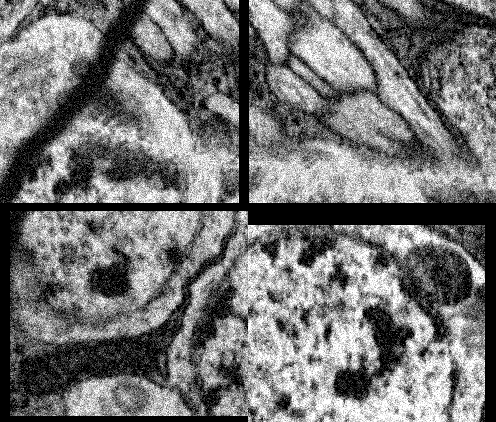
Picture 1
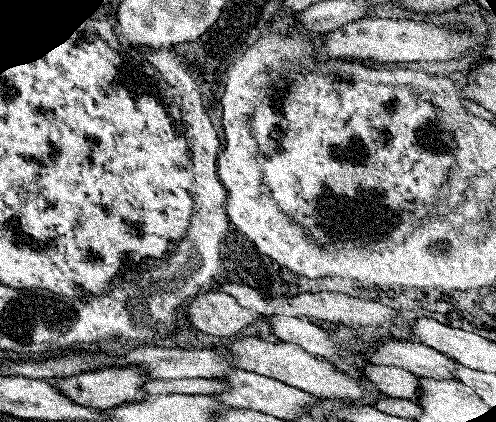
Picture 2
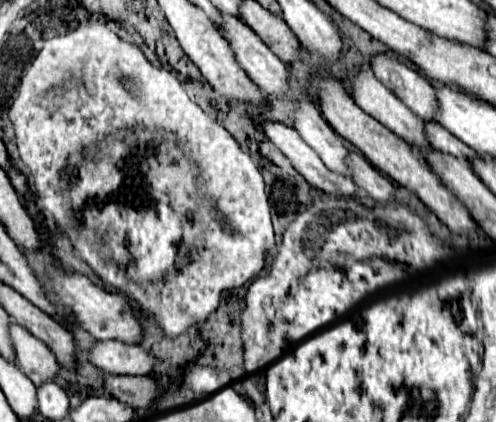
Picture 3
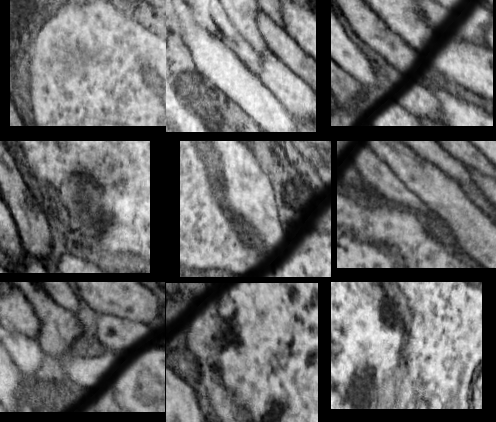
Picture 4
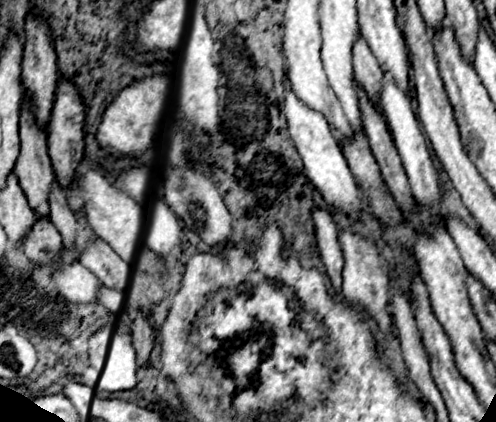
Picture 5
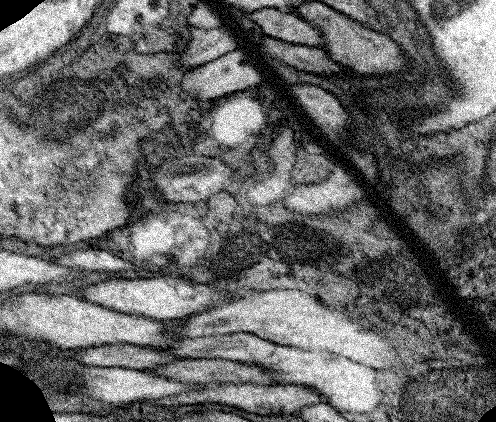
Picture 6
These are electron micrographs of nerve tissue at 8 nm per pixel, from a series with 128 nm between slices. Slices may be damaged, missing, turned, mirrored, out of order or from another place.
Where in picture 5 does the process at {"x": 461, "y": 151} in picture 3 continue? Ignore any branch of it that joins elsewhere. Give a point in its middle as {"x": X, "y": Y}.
{"x": 491, "y": 320}

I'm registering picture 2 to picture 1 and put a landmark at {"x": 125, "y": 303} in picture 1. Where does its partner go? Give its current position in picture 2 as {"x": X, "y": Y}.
{"x": 259, "y": 78}

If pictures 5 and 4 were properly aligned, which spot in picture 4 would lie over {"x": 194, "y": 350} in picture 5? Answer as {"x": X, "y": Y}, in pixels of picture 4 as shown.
{"x": 253, "y": 362}

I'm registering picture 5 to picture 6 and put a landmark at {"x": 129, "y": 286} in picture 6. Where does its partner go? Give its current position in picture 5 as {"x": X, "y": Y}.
{"x": 350, "y": 253}

